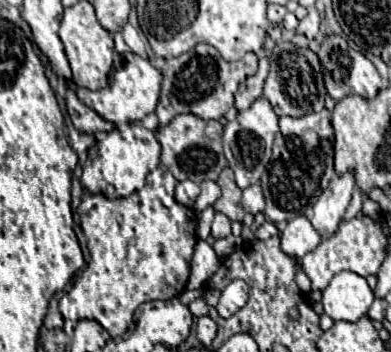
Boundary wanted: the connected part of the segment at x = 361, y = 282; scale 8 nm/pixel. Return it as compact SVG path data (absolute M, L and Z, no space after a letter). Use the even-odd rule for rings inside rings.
M339 272L323 290L323 308L333 320L357 322L367 314L373 298L373 290L363 276L355 272Z

